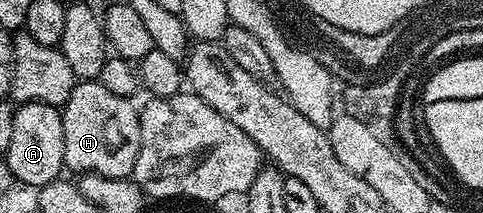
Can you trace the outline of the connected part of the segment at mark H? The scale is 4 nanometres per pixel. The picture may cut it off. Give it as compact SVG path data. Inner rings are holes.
M97 81L75 82L68 101L63 103L64 161L75 173L100 174L108 178L133 176L136 157L140 153L139 108L124 97L104 89Z

